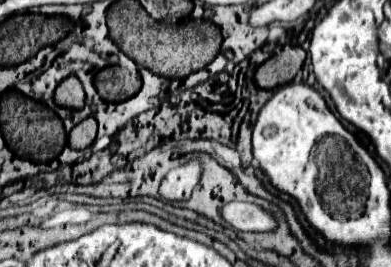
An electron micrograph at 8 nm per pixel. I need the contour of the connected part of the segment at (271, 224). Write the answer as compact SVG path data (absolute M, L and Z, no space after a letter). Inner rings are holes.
M231 202L220 208L221 215L237 231L271 231L277 227L271 213L247 202Z

